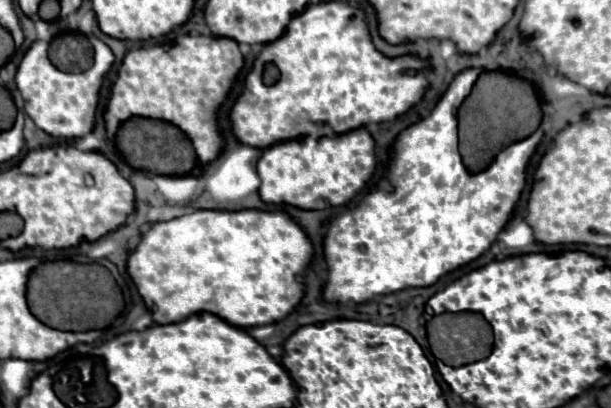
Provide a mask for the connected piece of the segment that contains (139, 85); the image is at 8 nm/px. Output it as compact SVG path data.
M183 35L173 45L155 45L129 51L119 67L111 99L107 103L105 125L109 137L129 117L153 117L181 127L193 141L201 163L219 157L225 141L217 129L217 113L227 99L245 59L237 41L227 37Z

